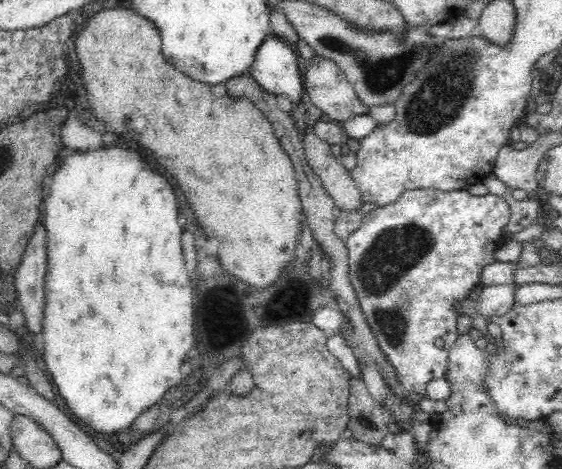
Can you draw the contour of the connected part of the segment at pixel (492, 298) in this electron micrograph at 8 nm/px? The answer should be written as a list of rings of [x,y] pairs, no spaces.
[[[515,284],[484,286],[477,299],[464,298],[455,302],[456,316],[468,316],[475,319],[477,315],[485,317],[504,316],[515,303]]]

